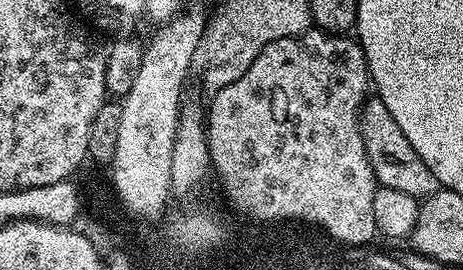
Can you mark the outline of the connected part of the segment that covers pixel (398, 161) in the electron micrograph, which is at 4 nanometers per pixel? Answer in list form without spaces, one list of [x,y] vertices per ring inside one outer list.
[[[374,95],[363,101],[362,111],[358,115],[358,126],[364,139],[364,151],[368,151],[374,177],[381,188],[404,191],[404,195],[412,195],[419,199],[428,198],[439,189],[436,175],[432,175],[432,171],[428,171],[428,163],[424,163],[424,159],[416,155],[412,143],[408,143],[408,135],[400,131],[396,119],[392,119],[392,111],[384,107],[378,96]]]

